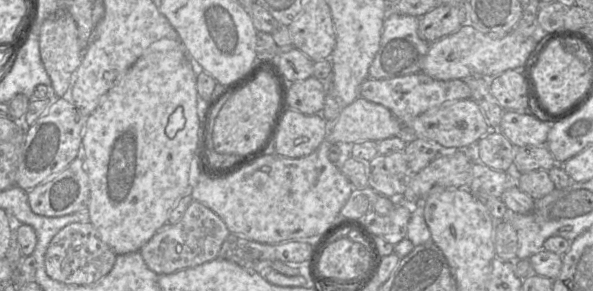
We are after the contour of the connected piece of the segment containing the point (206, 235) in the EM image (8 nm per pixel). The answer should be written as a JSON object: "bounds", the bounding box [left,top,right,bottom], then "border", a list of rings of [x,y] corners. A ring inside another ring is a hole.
{"bounds":[139,200,230,275],"border":[[[193,200],[175,224],[166,223],[139,252],[150,270],[158,275],[172,274],[219,257],[223,242],[230,234],[223,220],[206,205]]]}

